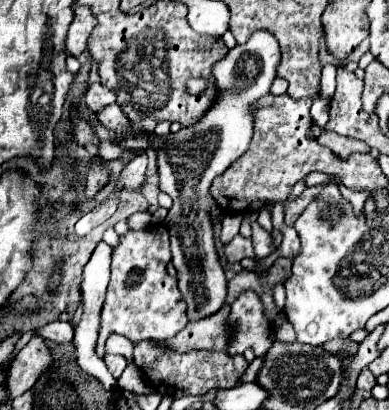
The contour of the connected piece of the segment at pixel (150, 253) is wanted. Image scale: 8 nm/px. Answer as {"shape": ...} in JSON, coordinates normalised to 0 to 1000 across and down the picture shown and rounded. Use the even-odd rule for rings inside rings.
{"shape":[[[406,546],[360,566],[334,561],[308,580],[308,595],[288,620],[288,678],[262,751],[257,824],[247,849],[257,868],[267,868],[267,834],[288,810],[314,815],[355,839],[360,829],[442,824],[478,795],[478,737],[458,707],[452,678],[442,678],[427,659],[432,639],[437,571],[427,551]]]}

